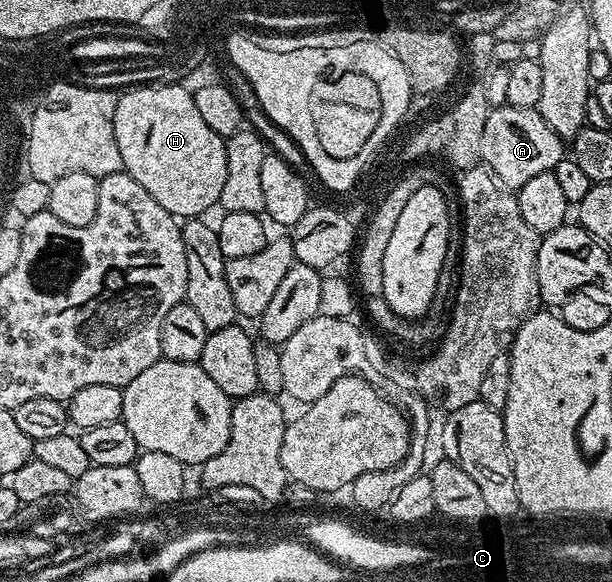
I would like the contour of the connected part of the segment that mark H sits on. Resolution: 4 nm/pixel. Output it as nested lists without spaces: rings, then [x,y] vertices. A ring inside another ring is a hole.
[[[182,84],[146,85],[150,86],[138,86],[135,90],[128,91],[127,94],[124,94],[124,92],[118,94],[118,103],[114,113],[114,131],[116,132],[116,148],[120,148],[120,156],[122,157],[122,170],[132,175],[136,180],[136,184],[142,185],[156,199],[156,204],[160,204],[160,208],[164,208],[175,218],[185,220],[205,215],[205,210],[210,210],[213,206],[217,207],[219,205],[220,192],[224,192],[224,180],[228,172],[225,141],[219,134],[212,132],[212,128],[208,128],[208,124],[204,124],[204,120],[200,117],[200,112],[194,103],[193,93],[189,89],[186,91]]]

